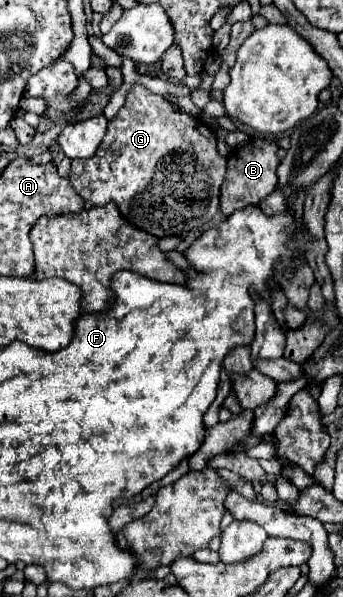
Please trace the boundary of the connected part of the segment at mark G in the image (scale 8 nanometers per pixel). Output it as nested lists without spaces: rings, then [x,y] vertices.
[[[136,85],[126,93],[126,103],[118,117],[108,123],[102,147],[92,159],[74,159],[70,181],[78,195],[90,205],[106,205],[114,201],[124,217],[134,227],[154,235],[168,237],[180,235],[208,223],[218,211],[220,185],[226,173],[226,159],[216,151],[214,131],[198,117],[182,113],[164,97],[154,95],[144,85]]]

